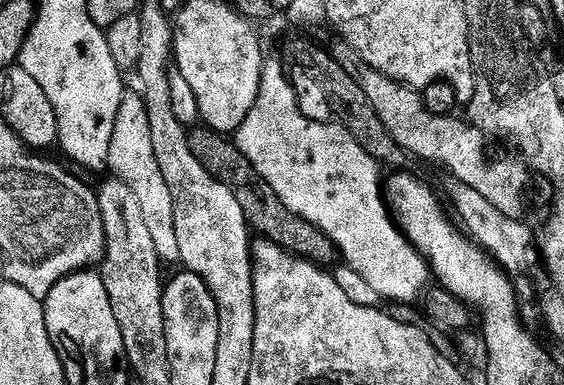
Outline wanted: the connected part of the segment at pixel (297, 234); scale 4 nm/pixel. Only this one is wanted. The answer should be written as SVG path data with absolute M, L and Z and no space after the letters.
M201 125L189 131L189 144L191 153L195 153L195 157L199 157L202 165L220 183L227 185L235 193L239 205L243 205L243 213L247 217L250 228L258 236L268 239L271 243L278 243L290 255L307 259L311 263L329 265L325 263L338 262L339 252L336 245L315 225L311 225L303 217L299 217L285 208L283 201L279 201L275 189L271 189L271 185L267 185L267 181L263 177L259 177L259 173L251 165L251 161L247 161L247 157L239 150L232 138Z

